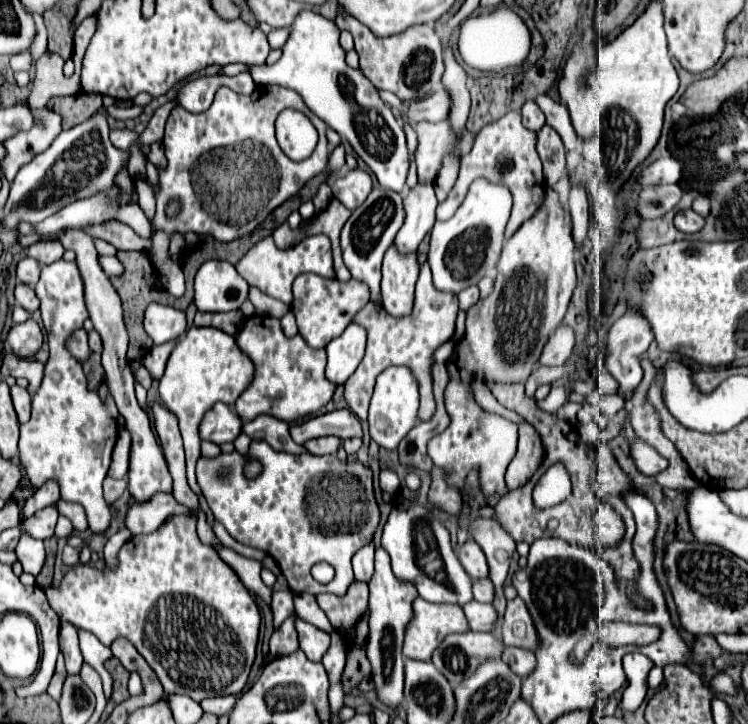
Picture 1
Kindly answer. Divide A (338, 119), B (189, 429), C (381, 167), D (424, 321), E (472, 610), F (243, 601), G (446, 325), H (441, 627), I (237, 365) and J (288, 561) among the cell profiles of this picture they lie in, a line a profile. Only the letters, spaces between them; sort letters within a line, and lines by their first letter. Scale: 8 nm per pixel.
A C
B I
D G
E
F
H
J

